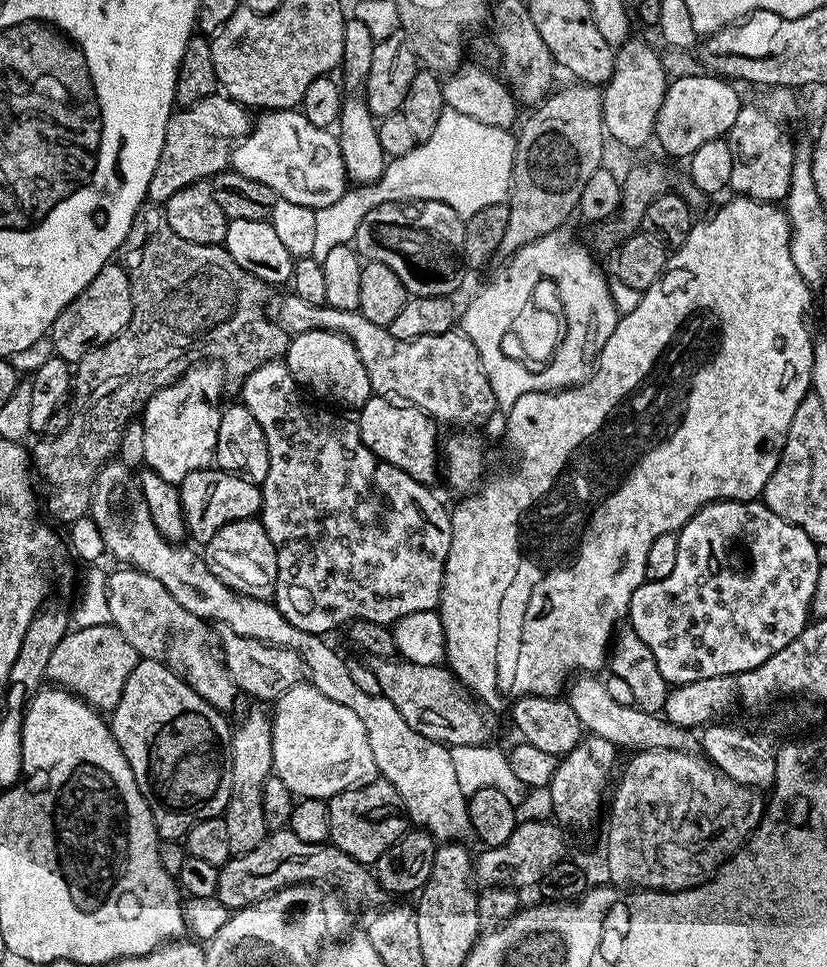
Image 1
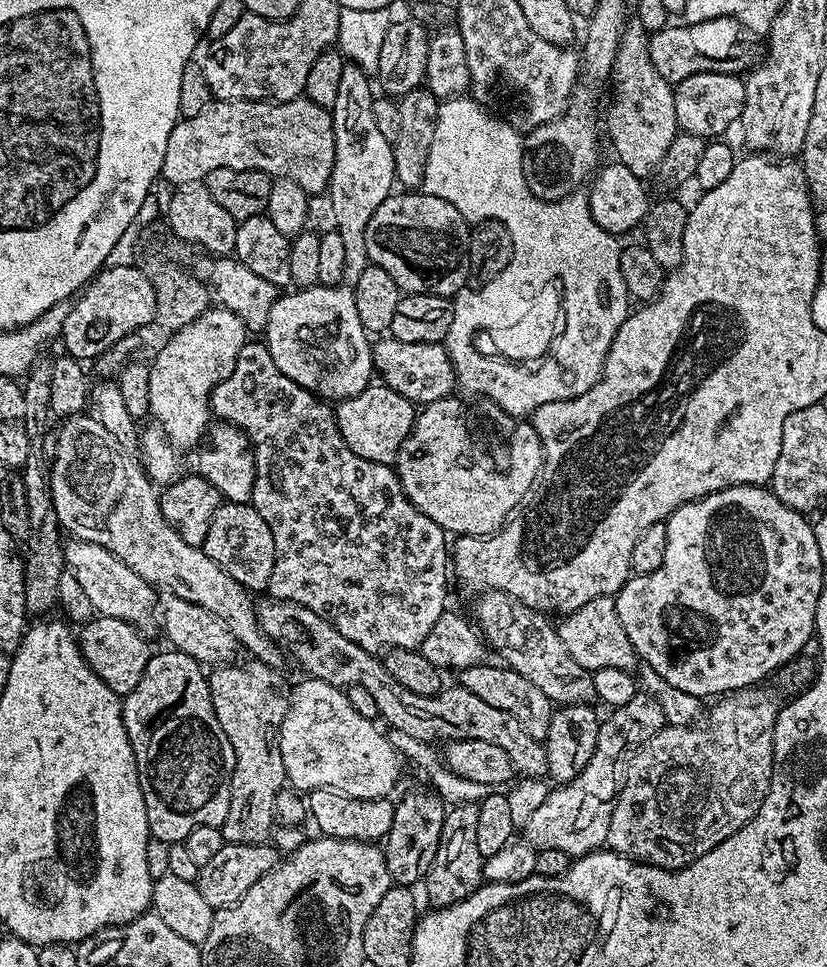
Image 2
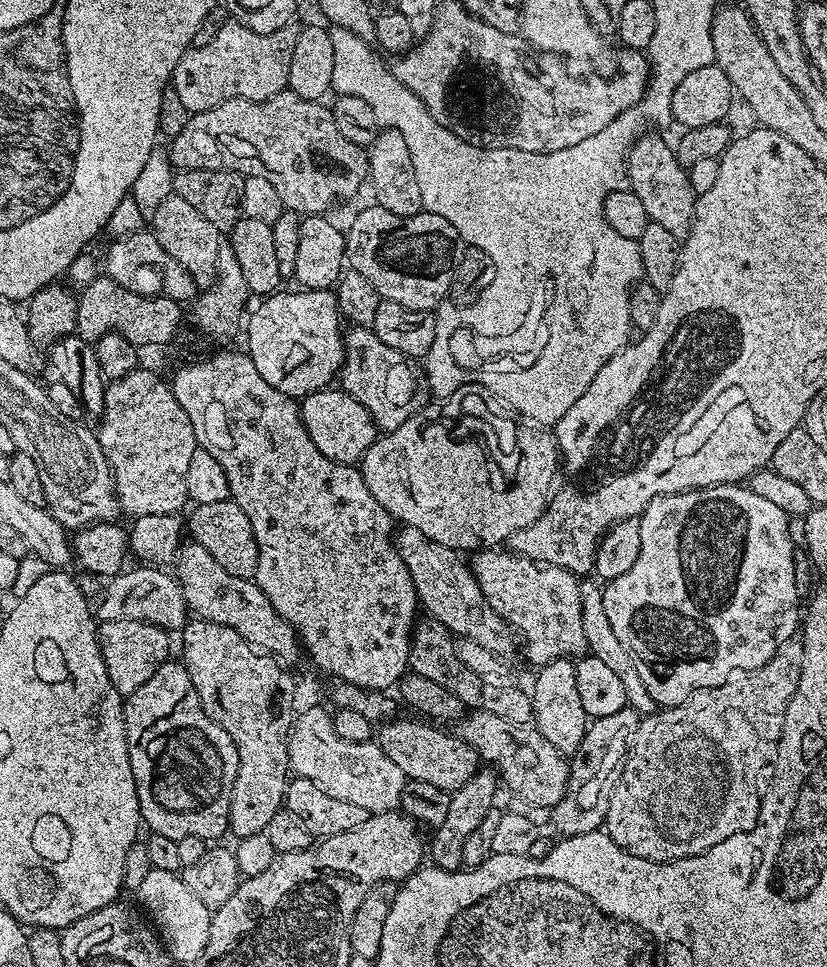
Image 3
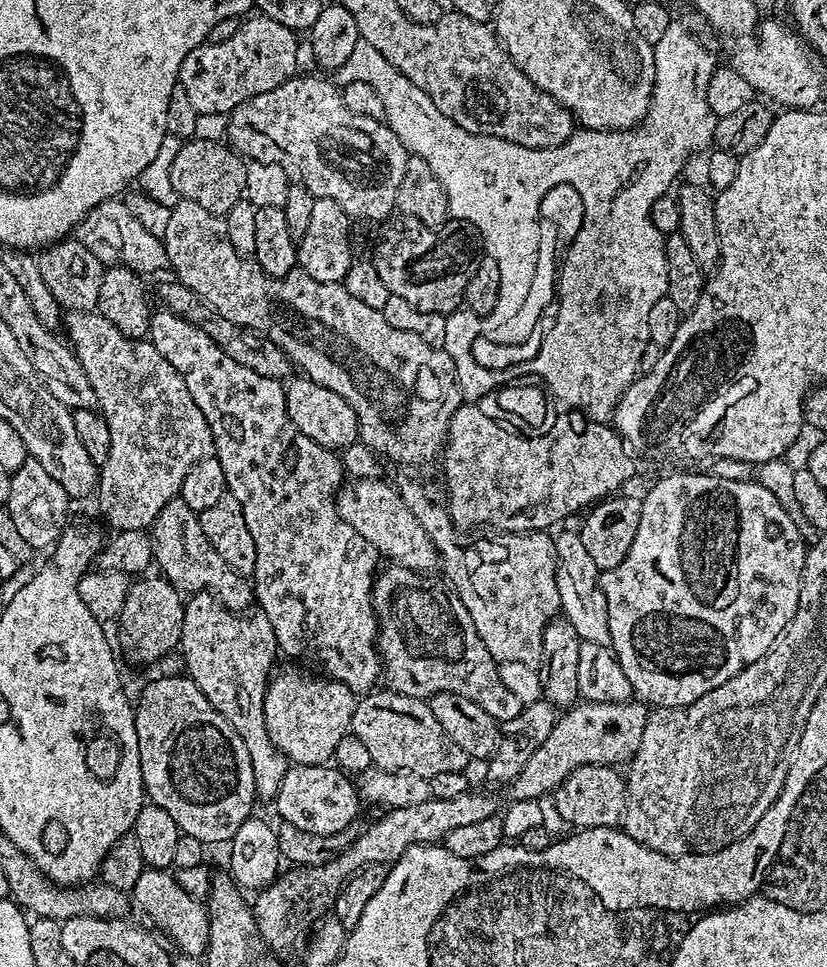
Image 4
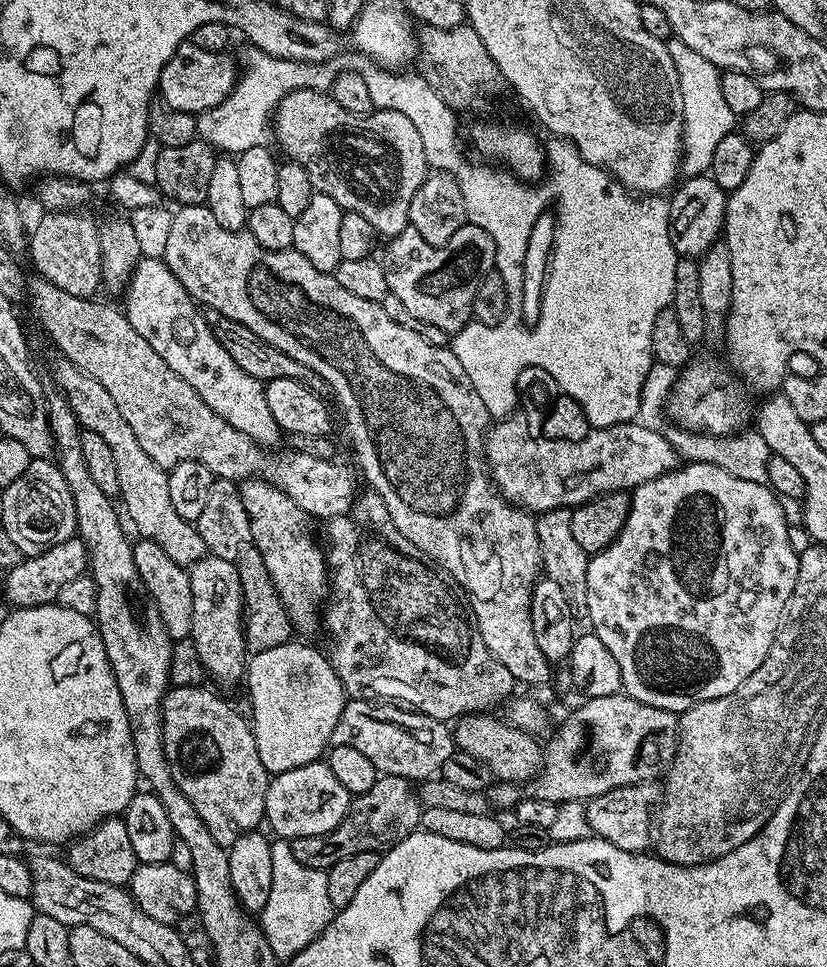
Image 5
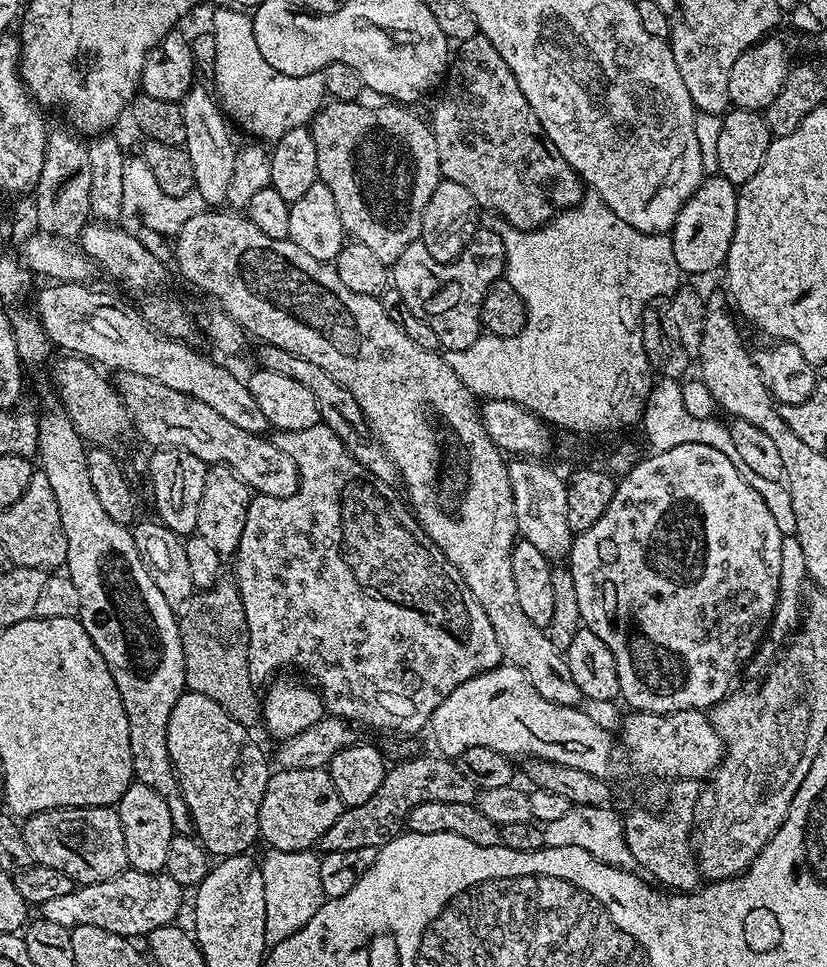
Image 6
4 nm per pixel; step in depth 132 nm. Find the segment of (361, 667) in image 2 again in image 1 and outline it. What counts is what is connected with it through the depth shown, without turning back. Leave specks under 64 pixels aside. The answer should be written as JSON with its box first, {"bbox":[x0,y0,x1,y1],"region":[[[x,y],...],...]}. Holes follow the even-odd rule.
{"bbox":[370,659,493,748],"region":[[[373,659],[370,667],[372,673],[378,678],[380,695],[390,698],[390,702],[394,702],[398,714],[402,714],[402,718],[406,718],[406,723],[409,726],[414,726],[414,730],[418,730],[418,734],[422,734],[426,738],[430,738],[448,748],[470,746],[471,744],[488,744],[493,739],[491,738],[492,724],[488,721],[487,716],[489,713],[477,703],[472,693],[456,679],[456,675],[452,673],[451,668],[440,664],[418,666],[405,659],[401,659],[400,664],[396,663],[395,659]]]}

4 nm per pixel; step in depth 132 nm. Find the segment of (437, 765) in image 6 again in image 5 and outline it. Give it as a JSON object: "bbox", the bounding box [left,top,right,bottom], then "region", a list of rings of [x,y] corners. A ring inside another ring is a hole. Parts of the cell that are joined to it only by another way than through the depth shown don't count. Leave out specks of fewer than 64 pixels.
{"bbox":[290,775,422,869],"region":[[[377,775],[374,786],[361,796],[352,796],[348,812],[334,830],[326,834],[306,834],[306,838],[294,838],[290,843],[294,857],[304,866],[330,869],[334,862],[363,852],[385,853],[402,838],[420,828],[422,805],[413,781],[401,776]]]}

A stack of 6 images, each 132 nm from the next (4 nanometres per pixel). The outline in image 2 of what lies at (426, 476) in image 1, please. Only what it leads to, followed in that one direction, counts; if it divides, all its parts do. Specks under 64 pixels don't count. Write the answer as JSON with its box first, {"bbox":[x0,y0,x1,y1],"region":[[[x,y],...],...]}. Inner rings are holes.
{"bbox":[335,382,418,465],"region":[[[373,382],[362,394],[335,405],[336,425],[350,450],[358,458],[366,458],[375,464],[395,465],[402,442],[411,434],[418,415],[417,405],[402,394],[390,390],[383,382]]]}

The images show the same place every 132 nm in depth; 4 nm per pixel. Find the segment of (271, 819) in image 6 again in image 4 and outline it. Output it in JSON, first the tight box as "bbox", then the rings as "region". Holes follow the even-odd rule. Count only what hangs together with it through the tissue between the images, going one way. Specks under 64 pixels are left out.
{"bbox":[274,763,362,834],"region":[[[293,763],[282,778],[282,786],[278,786],[274,807],[283,823],[298,826],[298,830],[310,830],[310,834],[338,834],[351,829],[362,801],[353,777],[341,772],[339,768],[327,763]]]}

